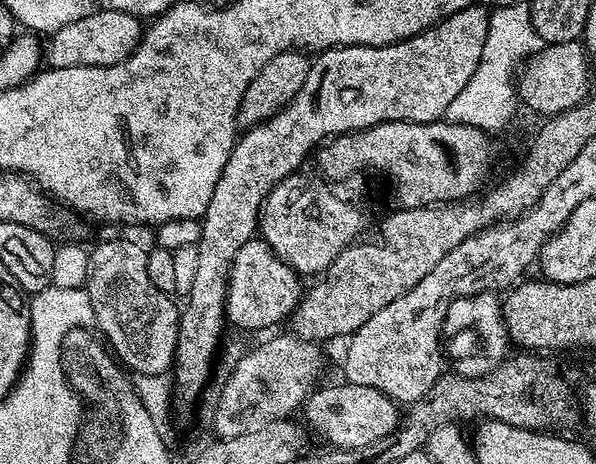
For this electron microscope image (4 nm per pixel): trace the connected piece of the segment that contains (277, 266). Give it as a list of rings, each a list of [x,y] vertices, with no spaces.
[[[253,238],[237,250],[237,258],[233,258],[231,273],[227,276],[227,324],[236,324],[239,328],[248,328],[255,332],[258,328],[271,328],[274,324],[281,325],[291,316],[299,304],[301,287],[299,288],[300,273],[294,272],[280,256],[261,238]]]

